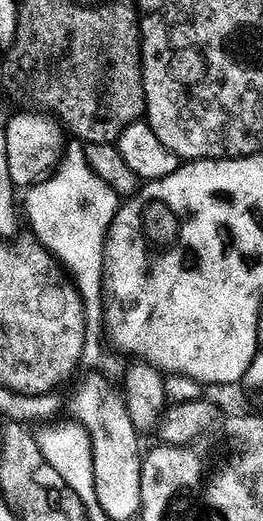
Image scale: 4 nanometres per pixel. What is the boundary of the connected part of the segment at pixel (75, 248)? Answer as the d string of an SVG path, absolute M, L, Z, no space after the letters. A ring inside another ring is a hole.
M73 141L64 148L64 154L61 161L57 164L49 178L41 183L37 183L28 188L26 197L23 199L23 211L29 214L29 223L33 226L33 231L37 234L36 242L44 247L62 267L71 276L77 285L77 292L81 294L82 299L90 300L91 289L99 297L105 294L105 244L109 241L109 230L115 221L119 210L119 198L106 184L101 180L88 165L85 159L85 149L80 142Z

